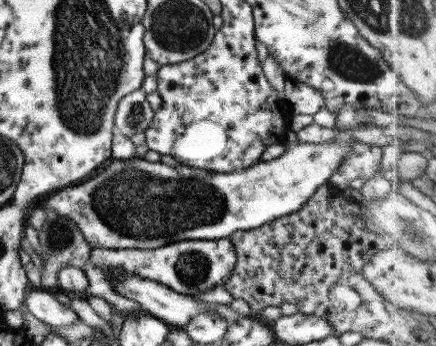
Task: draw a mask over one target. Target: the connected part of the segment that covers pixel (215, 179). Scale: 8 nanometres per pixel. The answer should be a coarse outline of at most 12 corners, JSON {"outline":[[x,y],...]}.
{"outline":[[356,139],[231,173],[109,161],[40,207],[93,247],[218,240],[304,208]]}

